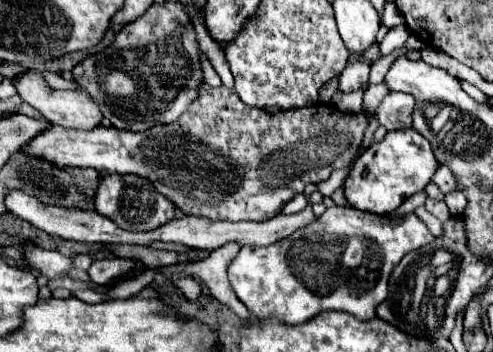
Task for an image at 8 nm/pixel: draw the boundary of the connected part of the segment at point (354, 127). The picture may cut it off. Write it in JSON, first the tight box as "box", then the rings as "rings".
{"box":[29,84,367,222],"rings":[[[203,84],[197,102],[193,102],[193,106],[173,124],[153,126],[145,132],[117,130],[113,126],[97,126],[93,130],[65,130],[61,126],[49,126],[31,140],[29,148],[33,154],[49,158],[49,162],[57,162],[57,166],[95,168],[99,174],[117,172],[147,178],[183,214],[227,222],[263,222],[277,216],[283,206],[293,200],[293,196],[303,192],[307,184],[323,182],[333,170],[349,166],[361,146],[365,128],[367,120],[363,112],[341,112],[333,104],[319,102],[309,108],[269,114],[267,110],[243,104],[235,90],[227,90],[225,86],[211,88]]]}

